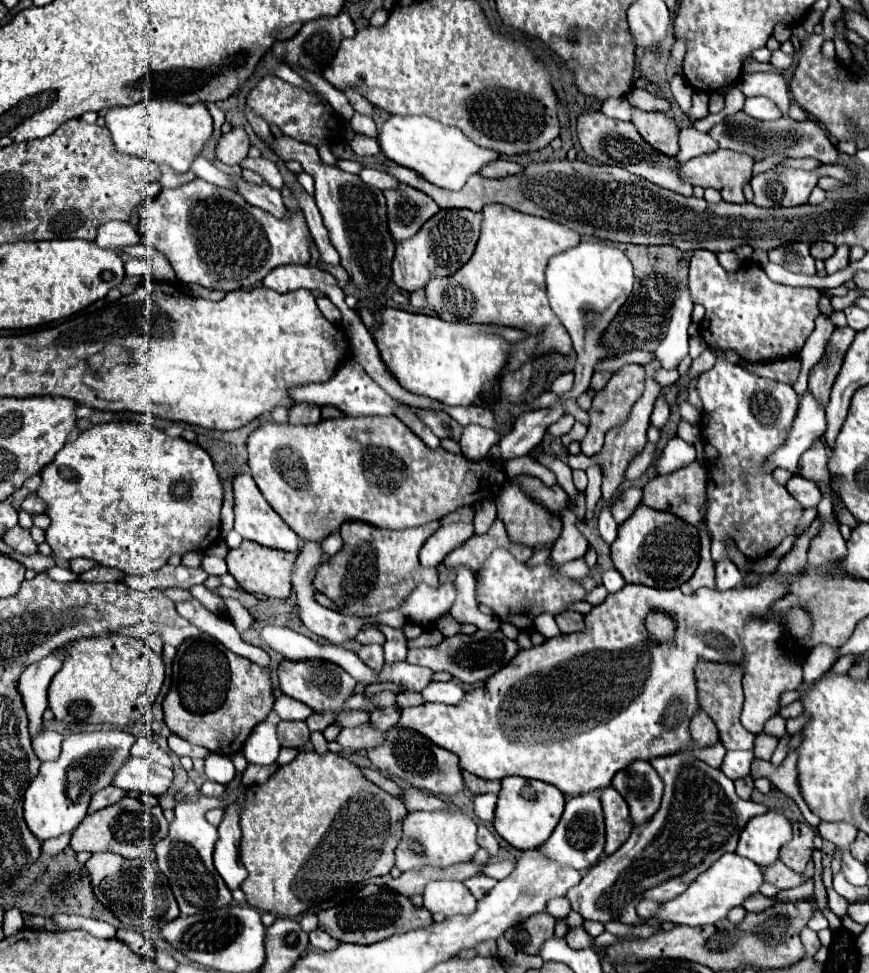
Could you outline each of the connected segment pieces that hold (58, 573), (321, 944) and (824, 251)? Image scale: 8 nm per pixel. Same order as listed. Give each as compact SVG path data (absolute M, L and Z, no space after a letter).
M61 567L47 569L45 573L47 573L49 577L53 577L55 581L73 581L73 579L77 579L77 575L75 575L73 571L69 571L69 569L61 569Z
M317 929L317 931L311 931L309 933L309 941L313 947L317 949L323 949L323 951L331 951L331 949L337 949L341 943L337 939L333 939L329 933Z
M819 241L819 243L813 243L811 245L811 255L815 257L815 259L829 259L831 255L835 253L835 247L831 245L831 243L827 243L827 241Z

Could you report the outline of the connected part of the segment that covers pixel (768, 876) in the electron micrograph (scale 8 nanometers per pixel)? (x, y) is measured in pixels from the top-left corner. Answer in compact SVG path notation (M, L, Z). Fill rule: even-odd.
M775 861L773 865L769 865L769 869L765 869L765 881L775 885L777 889L795 889L805 885L809 879L811 877L805 877L803 873L795 873L781 861Z

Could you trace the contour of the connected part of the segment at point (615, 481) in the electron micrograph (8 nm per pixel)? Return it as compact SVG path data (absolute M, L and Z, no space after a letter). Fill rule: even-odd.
M653 359L653 361L649 361L649 363L643 365L643 367L645 367L645 375L647 375L647 379L645 379L645 391L643 391L643 395L635 401L635 405L633 405L633 409L631 409L627 421L625 421L623 425L619 425L619 427L607 431L603 451L601 451L599 455L595 455L595 457L581 457L581 453L579 453L579 455L569 455L569 457L567 457L567 465L569 465L571 469L585 471L587 467L593 465L593 463L599 463L599 465L601 465L603 475L605 475L605 477L603 477L603 497L605 497L605 499L613 497L613 493L617 491L617 487L623 483L623 473L625 473L629 461L631 461L637 453L641 453L643 447L645 447L645 443L647 443L647 427L649 427L653 403L655 403L657 395L661 393L661 385L653 379L653 375L661 369L661 363L659 363L657 359Z

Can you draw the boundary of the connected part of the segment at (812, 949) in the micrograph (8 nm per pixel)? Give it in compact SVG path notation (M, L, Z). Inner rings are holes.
M805 927L805 929L801 931L801 941L803 941L803 945L805 945L805 957L813 957L813 955L819 951L819 947L821 947L817 933L811 931L809 927Z

